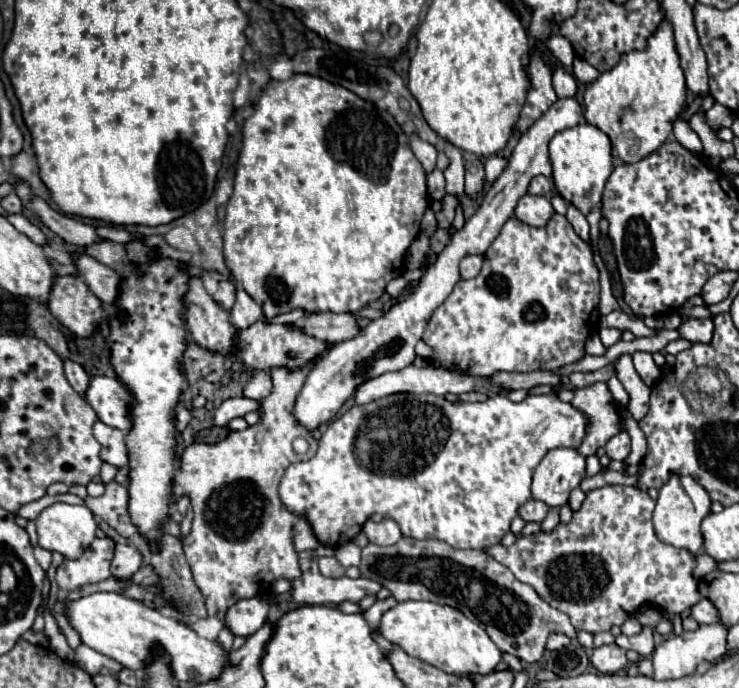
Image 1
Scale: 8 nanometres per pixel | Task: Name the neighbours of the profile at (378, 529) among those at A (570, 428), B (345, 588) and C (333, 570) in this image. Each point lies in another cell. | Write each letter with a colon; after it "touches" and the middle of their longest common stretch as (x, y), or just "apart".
A: touches (396, 523)
B: apart
C: apart

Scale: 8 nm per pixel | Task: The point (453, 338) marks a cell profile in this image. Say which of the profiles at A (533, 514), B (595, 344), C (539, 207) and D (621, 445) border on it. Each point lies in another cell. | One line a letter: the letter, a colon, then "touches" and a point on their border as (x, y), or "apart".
A: apart
B: touches (586, 340)
C: touches (530, 224)
D: apart

